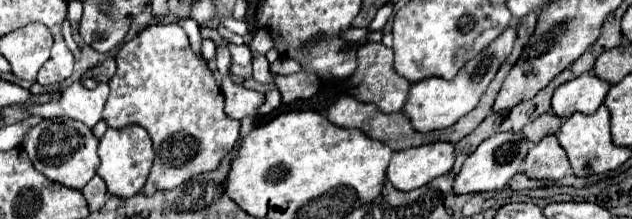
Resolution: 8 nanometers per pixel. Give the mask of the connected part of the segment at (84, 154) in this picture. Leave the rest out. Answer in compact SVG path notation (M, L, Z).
M60 117L42 119L24 135L22 147L28 153L32 165L54 183L66 185L70 189L82 189L96 175L98 139L94 137L92 129L80 121Z

